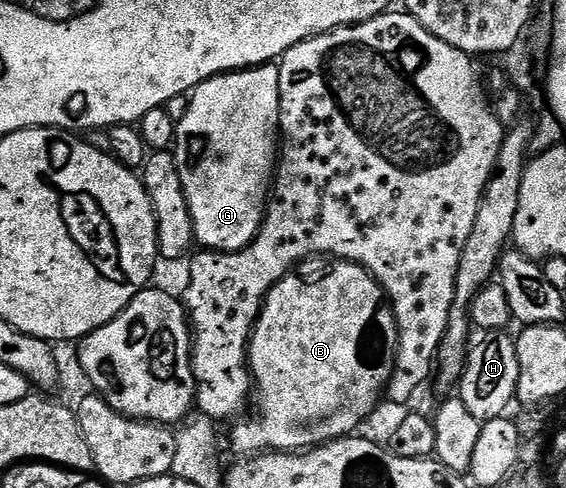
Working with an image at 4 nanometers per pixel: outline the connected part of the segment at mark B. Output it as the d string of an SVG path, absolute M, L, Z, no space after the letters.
M310 259L308 261L302 261L297 266L296 270L292 273L287 273L279 283L275 283L275 287L267 295L265 305L261 308L261 313L257 316L257 323L253 327L253 336L249 339L249 371L253 374L253 383L255 386L255 405L257 401L257 417L258 421L253 421L250 425L237 425L232 426L233 429L233 449L237 455L260 455L266 451L276 451L278 453L296 453L298 451L308 451L310 449L317 448L318 445L325 445L328 441L337 441L340 437L348 437L356 434L357 429L369 416L373 413L373 408L380 403L381 397L383 401L383 394L389 388L389 380L393 378L393 366L397 359L397 320L393 314L393 306L387 300L385 290L382 289L378 281L371 276L371 274L364 269L361 265L355 264L353 261L338 261L336 259Z

